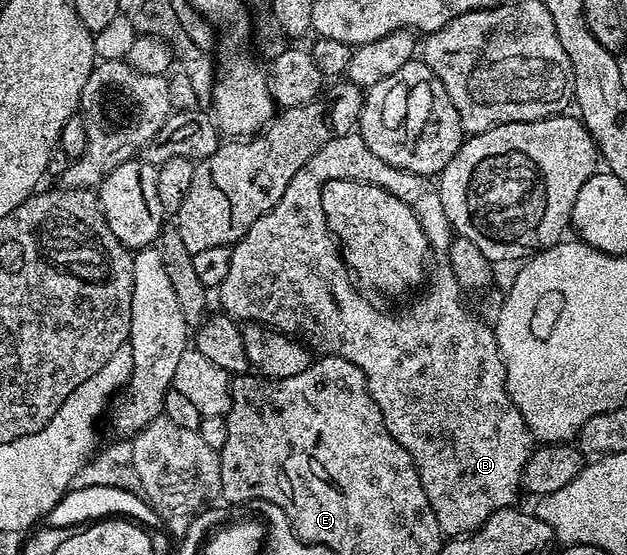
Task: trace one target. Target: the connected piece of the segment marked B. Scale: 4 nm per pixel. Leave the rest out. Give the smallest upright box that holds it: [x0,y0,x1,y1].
[218,131,534,539]

